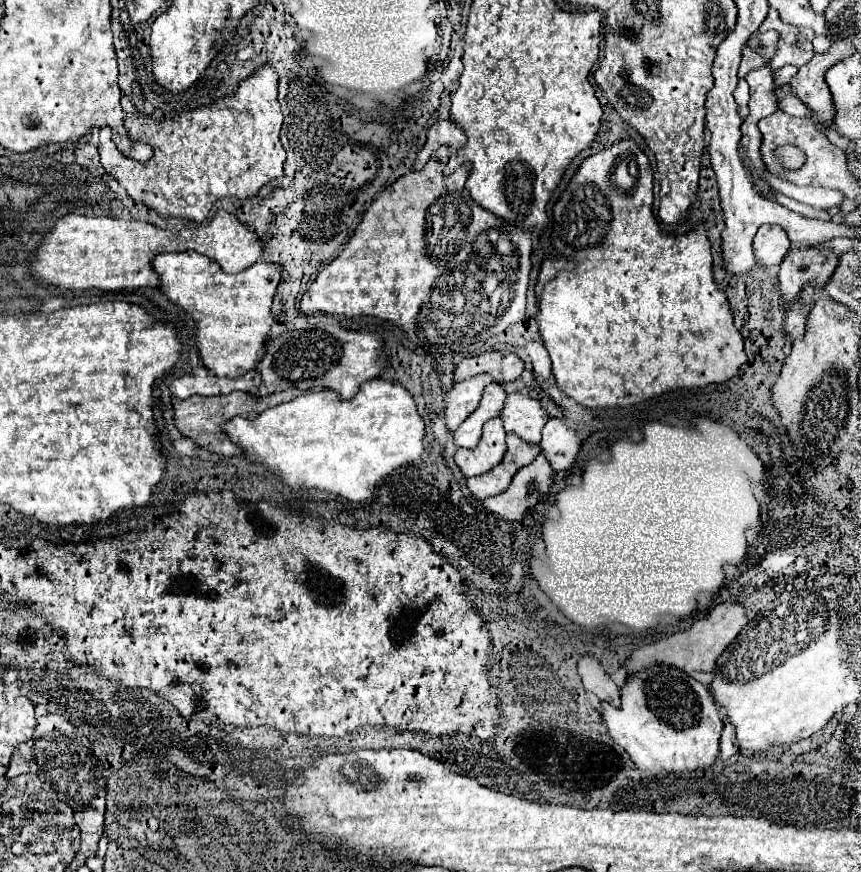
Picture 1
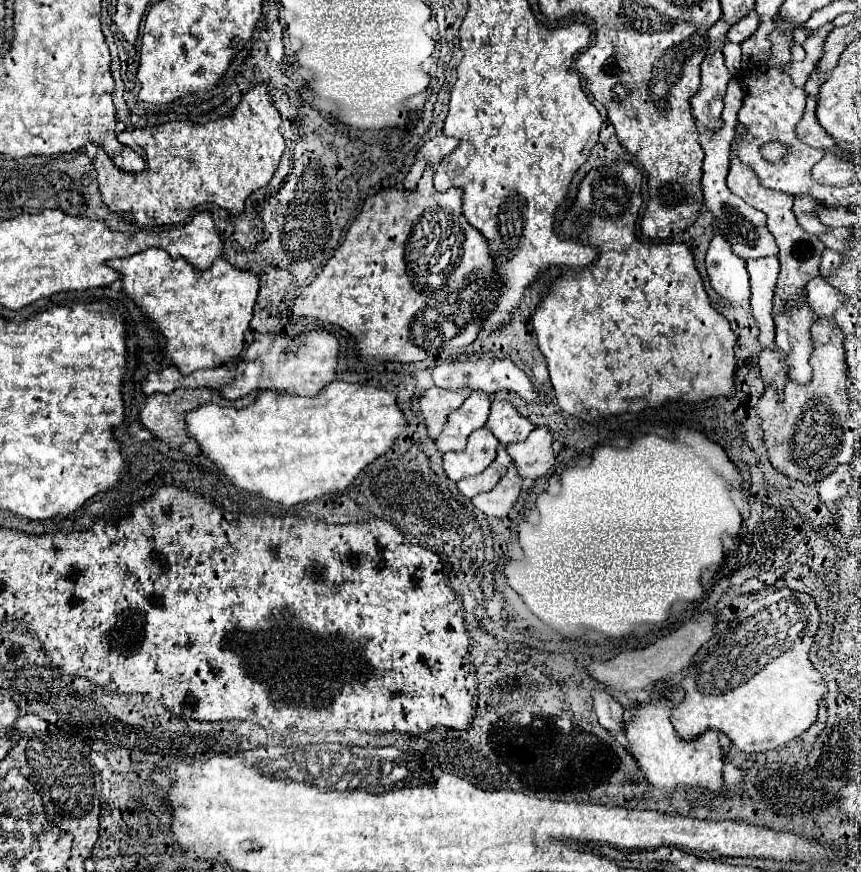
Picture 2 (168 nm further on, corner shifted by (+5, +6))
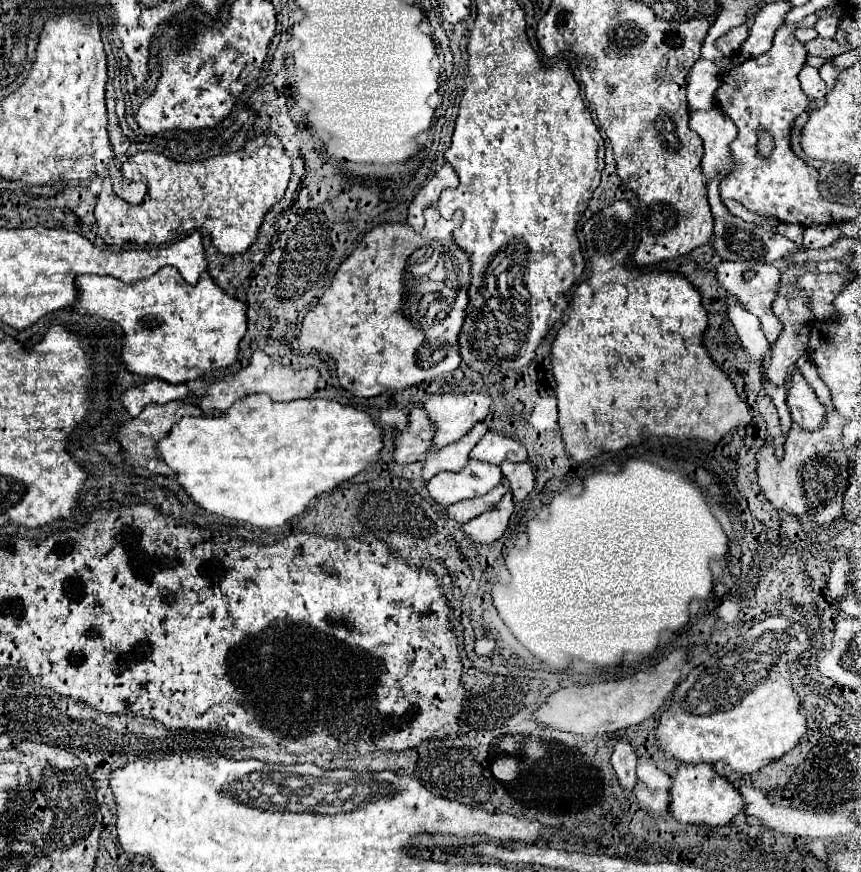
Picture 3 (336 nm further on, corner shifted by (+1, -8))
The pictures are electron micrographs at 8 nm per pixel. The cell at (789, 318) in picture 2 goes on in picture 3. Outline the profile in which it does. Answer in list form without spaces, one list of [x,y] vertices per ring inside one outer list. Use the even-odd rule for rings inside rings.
[[[798,367],[788,369],[788,397],[786,397],[792,421],[796,421],[804,429],[820,427],[824,421],[824,405],[818,401],[814,389],[804,379]]]

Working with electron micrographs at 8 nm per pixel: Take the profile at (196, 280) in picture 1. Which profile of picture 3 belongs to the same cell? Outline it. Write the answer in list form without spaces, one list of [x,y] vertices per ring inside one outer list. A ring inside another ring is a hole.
[[[162,267],[152,277],[140,279],[138,283],[124,283],[110,275],[78,275],[76,279],[80,299],[76,301],[74,309],[80,313],[112,319],[122,327],[126,335],[122,341],[122,361],[132,373],[138,373],[142,377],[158,377],[176,385],[194,381],[196,377],[202,377],[216,369],[226,369],[238,361],[240,341],[246,335],[248,305],[226,295],[208,275],[208,271],[204,271],[194,287],[186,283],[174,267]]]

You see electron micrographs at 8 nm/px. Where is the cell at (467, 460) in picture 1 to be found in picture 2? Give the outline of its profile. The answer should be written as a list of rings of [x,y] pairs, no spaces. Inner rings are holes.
[[[482,427],[468,437],[468,447],[460,453],[446,453],[442,457],[442,469],[452,481],[460,481],[470,475],[482,473],[496,459],[498,441],[490,429]]]

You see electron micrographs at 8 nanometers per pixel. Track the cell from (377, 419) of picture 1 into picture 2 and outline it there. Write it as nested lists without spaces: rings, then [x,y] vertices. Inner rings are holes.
[[[332,381],[316,397],[260,391],[254,403],[244,409],[208,403],[188,411],[184,423],[186,433],[198,443],[202,455],[206,455],[236,489],[258,493],[264,499],[284,507],[312,501],[326,493],[344,491],[358,477],[358,473],[376,457],[386,453],[394,439],[406,429],[406,419],[398,409],[394,393],[344,381]]]

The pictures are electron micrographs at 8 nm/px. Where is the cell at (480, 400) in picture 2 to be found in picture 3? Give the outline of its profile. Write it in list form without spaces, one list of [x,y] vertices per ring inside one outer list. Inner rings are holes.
[[[480,421],[456,443],[450,443],[448,447],[442,447],[438,451],[430,451],[424,459],[424,479],[430,481],[440,471],[454,471],[454,473],[462,471],[470,459],[470,451],[486,431],[488,431],[488,425]]]

